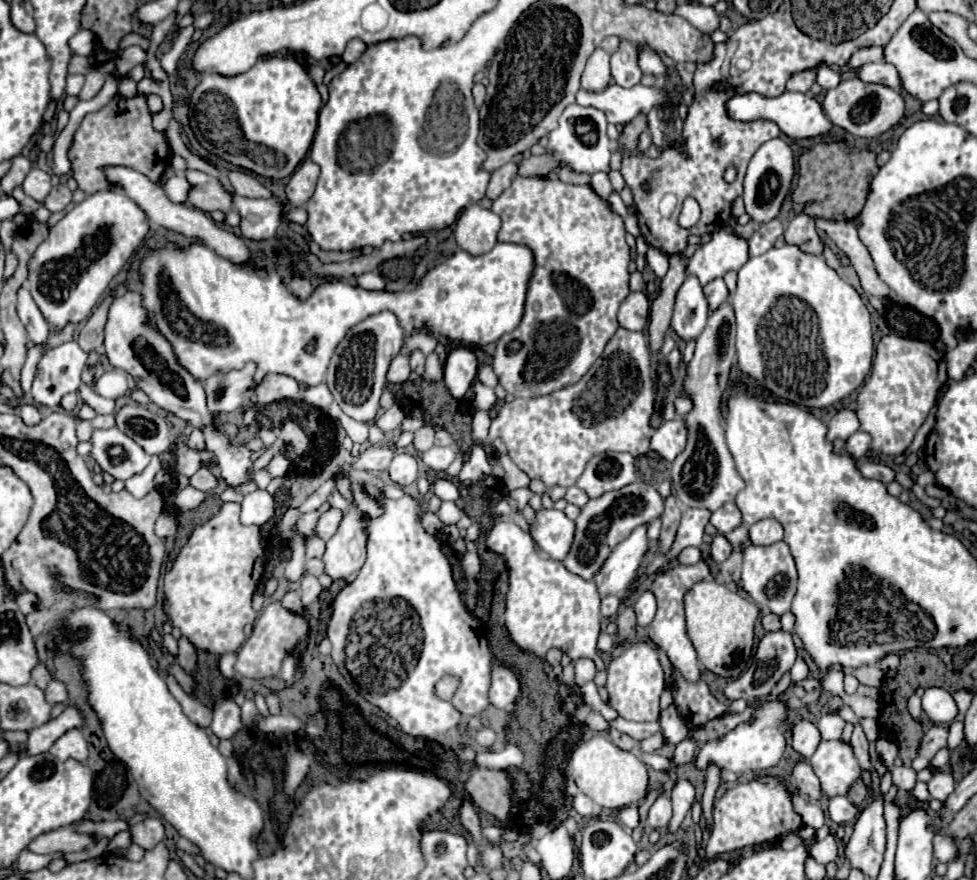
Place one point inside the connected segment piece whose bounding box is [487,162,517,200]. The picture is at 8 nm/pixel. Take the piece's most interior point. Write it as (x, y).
(501, 178)

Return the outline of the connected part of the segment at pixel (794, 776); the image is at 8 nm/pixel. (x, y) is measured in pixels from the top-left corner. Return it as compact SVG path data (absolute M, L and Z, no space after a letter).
M807 760L795 762L789 778L799 788L799 792L805 794L809 800L819 800L821 798L819 778L815 776L815 772L813 772L813 768L811 768L811 764Z

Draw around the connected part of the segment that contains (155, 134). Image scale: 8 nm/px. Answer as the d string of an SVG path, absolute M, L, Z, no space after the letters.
M117 94L99 112L87 114L77 128L73 144L69 148L69 160L73 164L71 174L85 194L117 188L105 176L107 166L127 166L145 174L149 180L159 182L167 170L167 160L171 160L169 156L171 150L167 138L163 132L153 128L153 116L147 108L147 98L143 94L137 94L133 98Z

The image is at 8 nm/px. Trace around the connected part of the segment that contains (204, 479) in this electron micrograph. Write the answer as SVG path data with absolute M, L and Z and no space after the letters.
M203 464L195 474L193 474L193 478L191 478L191 482L193 482L193 488L199 488L199 490L203 490L203 492L215 492L215 488L219 486L219 478L211 472L211 468L207 466L207 464Z

